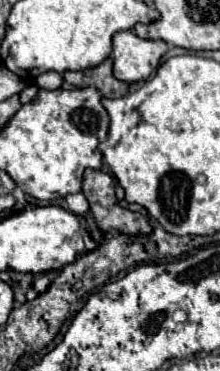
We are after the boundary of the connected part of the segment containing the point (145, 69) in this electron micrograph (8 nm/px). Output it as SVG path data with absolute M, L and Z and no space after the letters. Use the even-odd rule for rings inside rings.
M119 31L113 35L113 73L125 83L147 79L165 51L165 41L141 39L133 31Z

